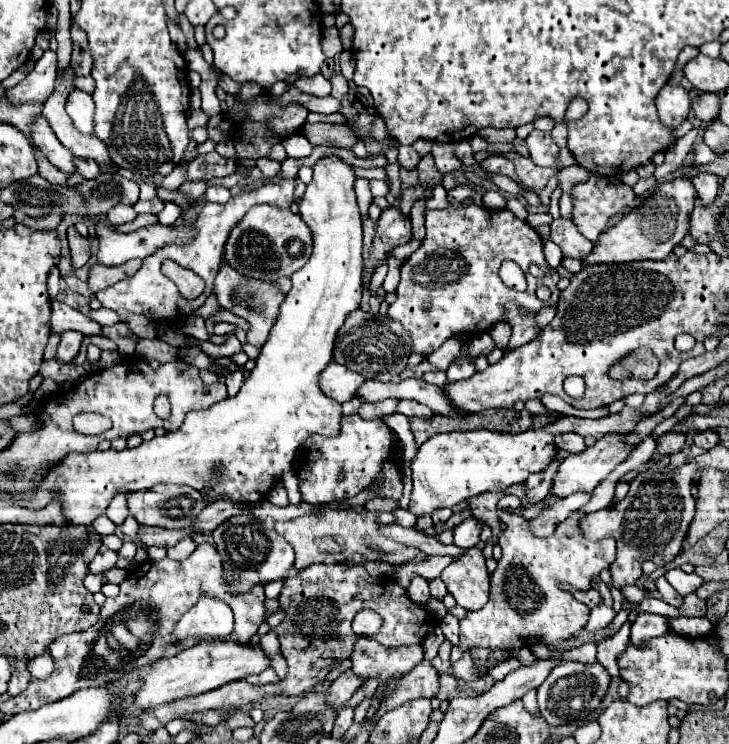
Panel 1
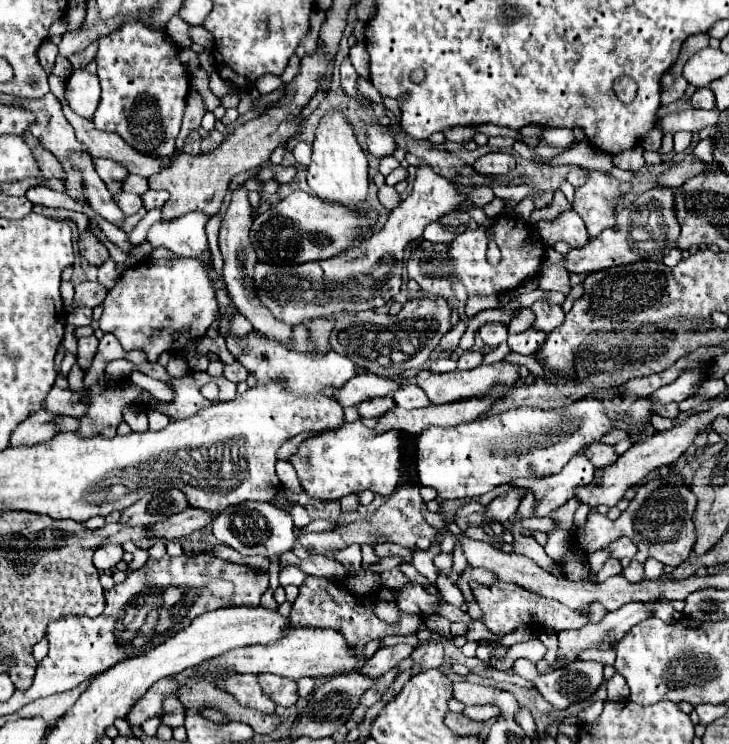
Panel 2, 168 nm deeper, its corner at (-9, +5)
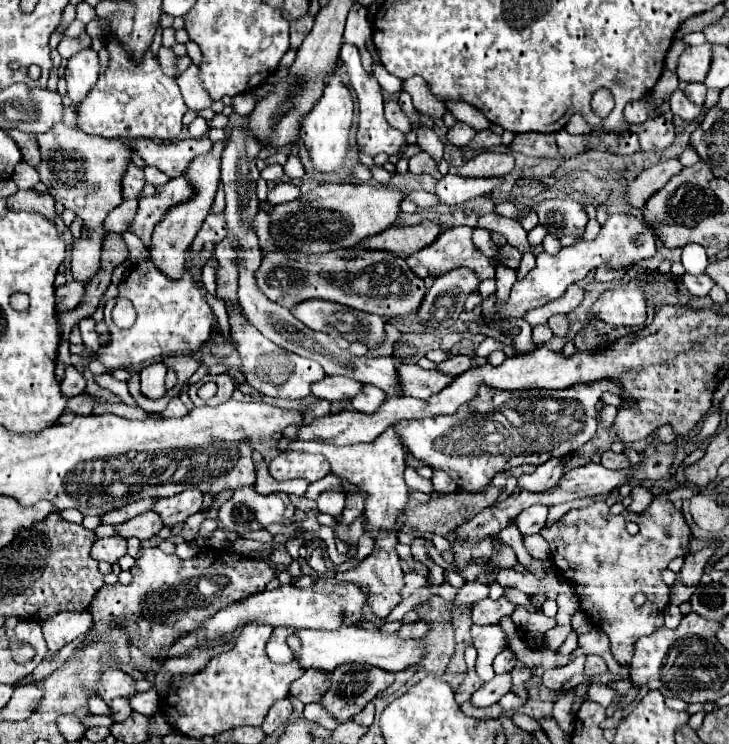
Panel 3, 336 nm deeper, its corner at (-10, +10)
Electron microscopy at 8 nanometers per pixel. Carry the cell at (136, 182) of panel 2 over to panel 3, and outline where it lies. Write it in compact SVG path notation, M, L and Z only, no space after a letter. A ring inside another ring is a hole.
M146 166L144 168L144 174L146 174L146 182L152 184L152 186L160 186L160 184L164 184L164 182L170 180L164 172L160 172L160 170L152 168L152 166Z

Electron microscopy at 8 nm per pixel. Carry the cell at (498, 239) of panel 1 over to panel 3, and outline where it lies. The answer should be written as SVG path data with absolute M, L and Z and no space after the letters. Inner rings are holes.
M456 226L456 228L448 228L446 232L442 232L432 244L424 246L422 250L410 254L406 258L408 266L412 268L412 272L420 278L426 276L442 276L454 268L470 268L480 280L490 280L496 274L496 266L490 262L490 258L472 242L472 228L468 226Z

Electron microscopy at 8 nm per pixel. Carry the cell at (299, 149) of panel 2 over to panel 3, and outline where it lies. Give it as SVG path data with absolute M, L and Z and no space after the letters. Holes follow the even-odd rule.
M288 156L288 162L284 164L284 172L286 172L286 176L290 176L290 178L304 178L304 168L302 168L302 164L300 164L300 158L298 156Z

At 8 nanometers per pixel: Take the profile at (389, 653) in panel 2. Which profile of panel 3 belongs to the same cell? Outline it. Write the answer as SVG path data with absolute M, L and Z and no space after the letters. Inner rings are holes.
M418 620L418 622L414 622L414 624L402 626L402 628L398 630L398 636L400 636L402 640L416 640L416 638L426 636L426 632L428 632L428 622Z

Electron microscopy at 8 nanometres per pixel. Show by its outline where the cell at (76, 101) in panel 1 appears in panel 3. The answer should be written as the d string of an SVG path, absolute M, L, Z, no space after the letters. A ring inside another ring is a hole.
M88 48L82 50L80 54L74 54L68 60L66 66L66 84L68 84L68 96L74 104L82 104L92 86L96 84L100 74L100 64L98 64L98 54Z

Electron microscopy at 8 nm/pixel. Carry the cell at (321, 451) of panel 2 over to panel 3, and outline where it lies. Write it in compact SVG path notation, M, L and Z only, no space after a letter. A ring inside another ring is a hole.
M390 426L374 442L352 444L352 446L328 446L326 442L292 440L288 444L288 450L298 450L298 452L306 452L306 454L322 454L330 464L330 474L340 476L342 480L358 486L360 490L364 490L368 494L368 498L366 498L368 502L366 502L366 510L364 510L364 518L366 518L368 526L364 528L364 532L374 536L374 550L368 558L362 560L362 564L358 568L352 568L348 572L338 572L336 580L354 582L356 586L366 590L368 604L374 610L374 614L378 618L386 618L390 614L390 610L400 602L400 590L404 586L404 580L402 580L404 572L400 566L400 558L396 554L398 536L394 532L394 524L396 524L396 518L400 518L400 514L410 498L408 486L404 482L404 470L406 470L404 448L396 436L396 430Z

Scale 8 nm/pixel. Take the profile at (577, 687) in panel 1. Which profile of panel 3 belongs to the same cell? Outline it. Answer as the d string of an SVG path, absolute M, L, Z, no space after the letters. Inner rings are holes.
M578 656L576 660L572 660L566 666L560 668L552 668L548 672L544 672L542 676L542 684L548 686L550 690L560 690L572 676L576 674L584 674L584 656Z

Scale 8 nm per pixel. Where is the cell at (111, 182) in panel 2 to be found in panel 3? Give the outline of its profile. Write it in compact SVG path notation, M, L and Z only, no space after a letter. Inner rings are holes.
M130 162L124 176L122 176L122 196L124 196L124 200L136 198L138 192L142 190L142 186L144 186L144 168Z

